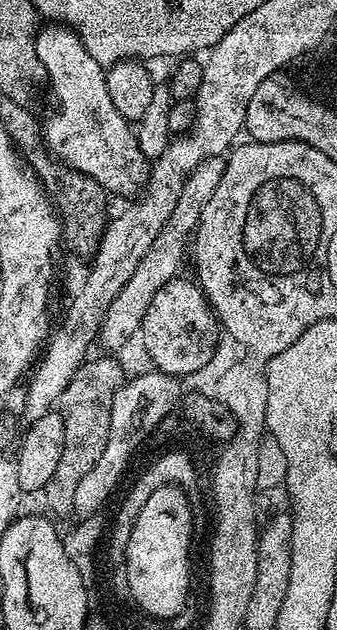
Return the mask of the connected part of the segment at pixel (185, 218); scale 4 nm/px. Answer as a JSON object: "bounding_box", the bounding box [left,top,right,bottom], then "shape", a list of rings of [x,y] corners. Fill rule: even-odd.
{"bounding_box":[98,158,224,352],"shape":[[[201,158],[197,166],[185,180],[179,198],[175,203],[173,214],[169,216],[163,230],[155,236],[151,246],[142,256],[133,272],[133,276],[127,280],[120,294],[111,302],[104,320],[101,322],[98,334],[98,345],[103,346],[104,351],[117,352],[126,346],[127,342],[138,335],[141,329],[143,316],[146,315],[147,307],[151,304],[151,299],[158,292],[163,284],[180,273],[180,266],[184,254],[187,254],[187,234],[192,235],[197,228],[198,220],[201,218],[202,210],[206,206],[207,200],[214,195],[215,188],[219,186],[222,179],[224,163],[215,158]]]}

